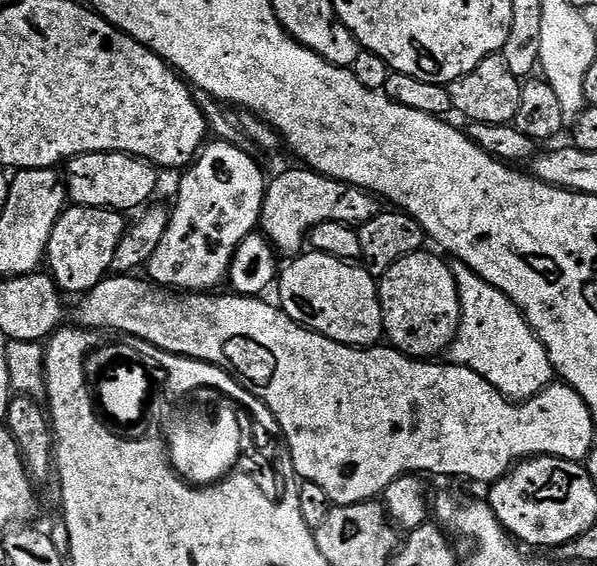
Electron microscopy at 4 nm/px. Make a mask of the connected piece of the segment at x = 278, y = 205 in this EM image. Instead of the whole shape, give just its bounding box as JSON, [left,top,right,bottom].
[261,170,379,257]

